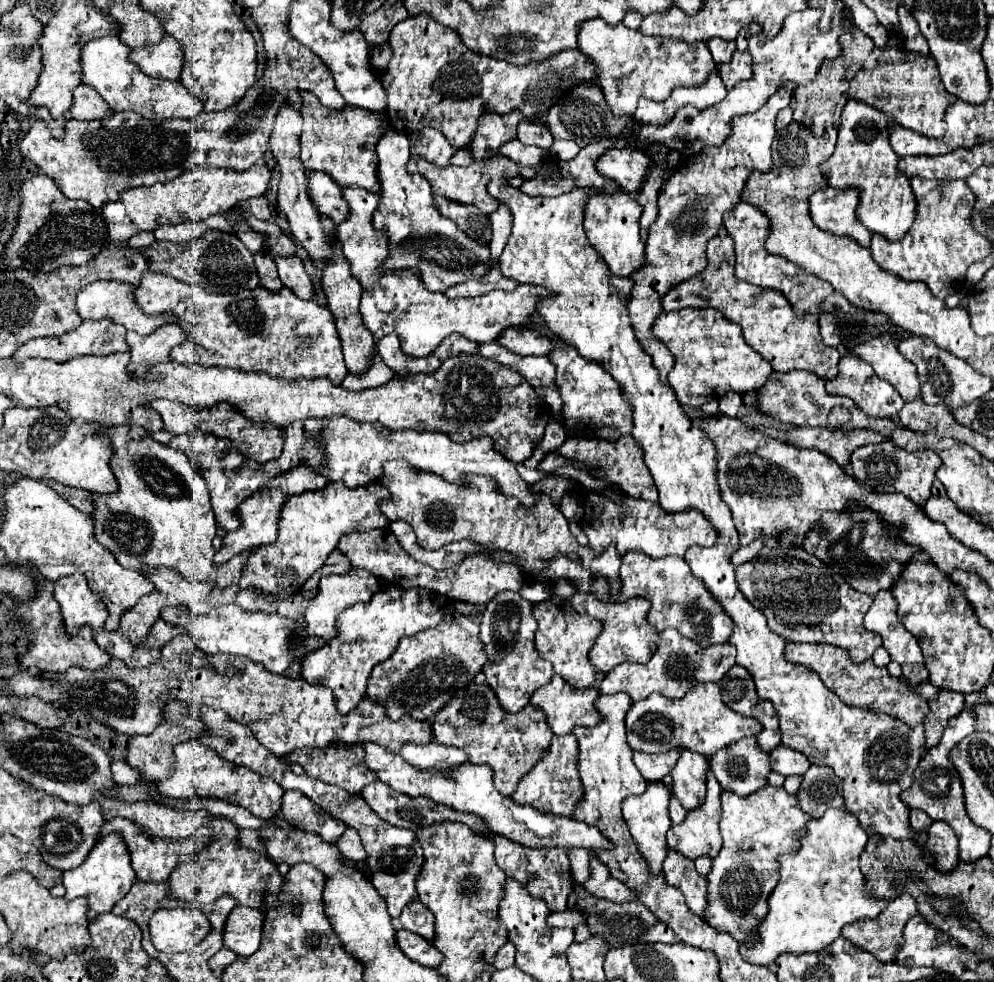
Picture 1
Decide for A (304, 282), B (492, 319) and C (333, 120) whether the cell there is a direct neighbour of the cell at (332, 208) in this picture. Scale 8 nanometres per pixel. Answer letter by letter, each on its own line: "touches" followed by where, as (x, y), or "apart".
A: apart
B: touches (347, 205)
C: touches (327, 175)

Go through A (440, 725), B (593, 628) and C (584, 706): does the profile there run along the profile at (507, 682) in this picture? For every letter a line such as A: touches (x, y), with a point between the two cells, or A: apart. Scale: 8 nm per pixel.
A: touches (498, 699)
B: touches (534, 641)
C: touches (540, 687)

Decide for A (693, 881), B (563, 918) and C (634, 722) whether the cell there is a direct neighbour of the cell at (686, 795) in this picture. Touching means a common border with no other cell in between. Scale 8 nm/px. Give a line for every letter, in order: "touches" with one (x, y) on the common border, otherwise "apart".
A: apart
B: apart
C: touches (694, 751)

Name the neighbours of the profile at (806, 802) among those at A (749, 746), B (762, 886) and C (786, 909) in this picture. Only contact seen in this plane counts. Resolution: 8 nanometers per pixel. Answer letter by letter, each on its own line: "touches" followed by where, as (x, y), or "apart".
A: apart
B: touches (801, 807)
C: touches (827, 810)

